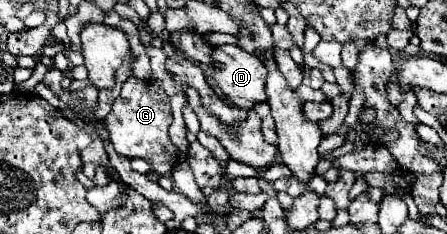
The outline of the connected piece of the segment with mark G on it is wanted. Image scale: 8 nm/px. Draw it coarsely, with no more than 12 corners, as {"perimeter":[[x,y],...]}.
{"perimeter":[[128,77],[102,121],[114,149],[158,175],[176,165],[170,99]]}

